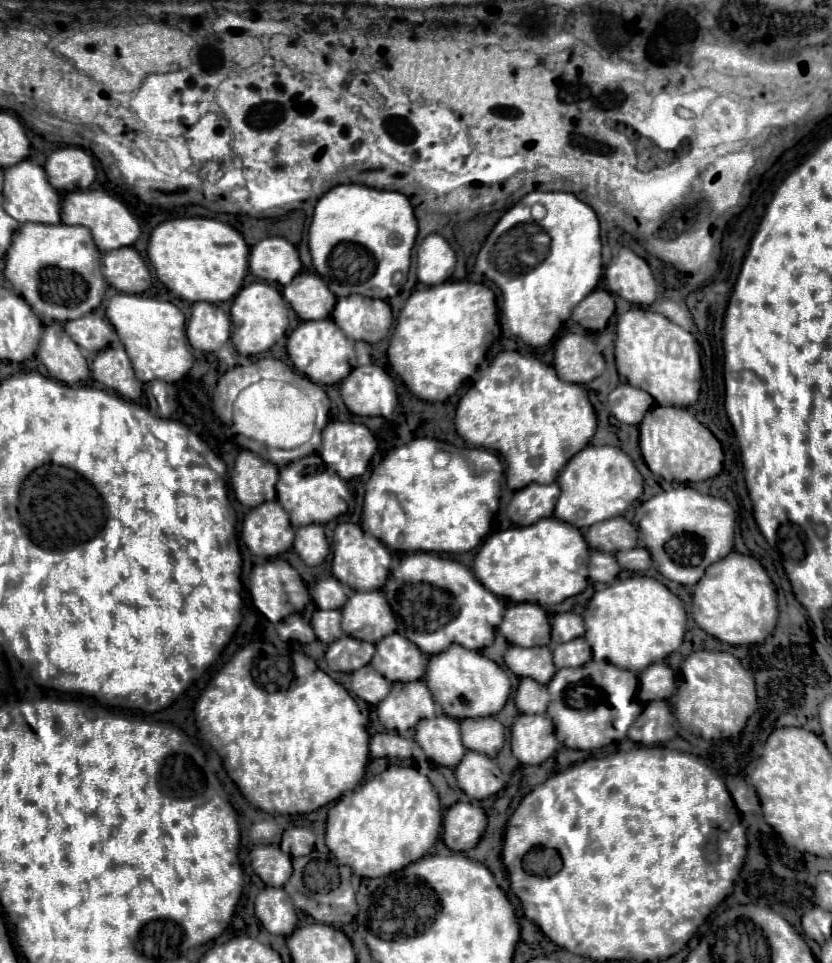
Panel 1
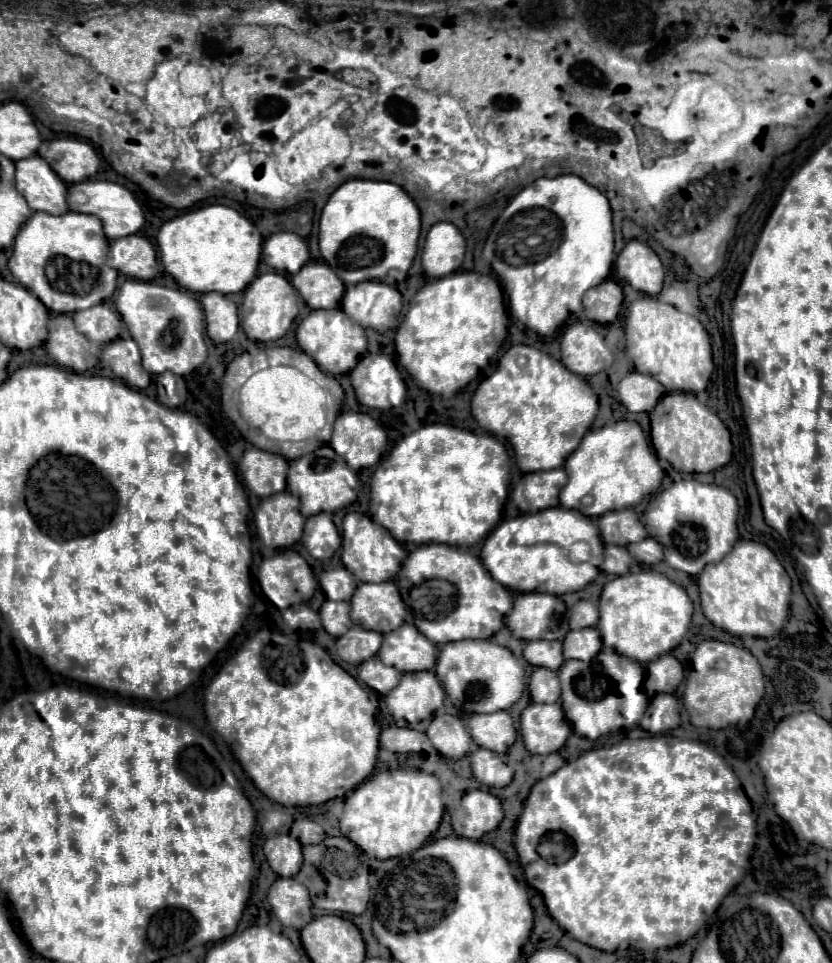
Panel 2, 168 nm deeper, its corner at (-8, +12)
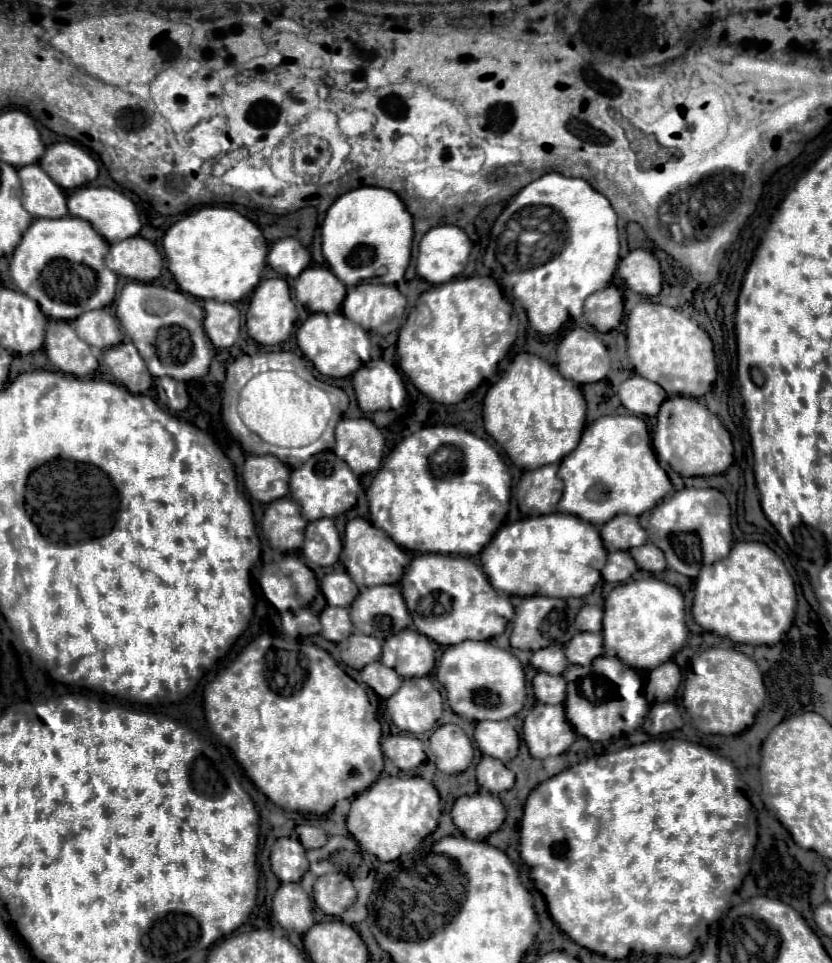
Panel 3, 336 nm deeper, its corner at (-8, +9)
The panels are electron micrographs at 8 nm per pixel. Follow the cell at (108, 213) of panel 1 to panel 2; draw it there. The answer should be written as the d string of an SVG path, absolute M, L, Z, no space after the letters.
M84 180L78 184L70 184L68 186L68 206L72 212L84 212L84 214L98 216L102 220L104 234L108 240L136 234L144 226L144 212L140 208L140 204L136 202L134 194L116 182Z

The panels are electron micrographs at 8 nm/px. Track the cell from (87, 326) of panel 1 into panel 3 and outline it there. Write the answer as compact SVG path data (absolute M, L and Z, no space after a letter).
M108 309L86 311L76 321L72 321L78 337L92 347L108 349L122 343L124 335L116 317L110 315Z

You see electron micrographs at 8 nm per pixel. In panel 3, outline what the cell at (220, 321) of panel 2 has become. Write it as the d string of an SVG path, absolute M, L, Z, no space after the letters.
M214 299L204 303L204 327L214 347L232 347L240 333L240 311L232 303L218 303Z

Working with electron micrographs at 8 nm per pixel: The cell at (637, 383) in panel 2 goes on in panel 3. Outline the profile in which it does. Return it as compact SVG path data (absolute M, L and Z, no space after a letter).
M632 375L630 379L626 379L620 385L618 395L620 395L622 405L628 411L636 415L646 415L646 417L654 417L660 405L664 403L664 399L668 397L666 391L658 383L652 383L640 375Z

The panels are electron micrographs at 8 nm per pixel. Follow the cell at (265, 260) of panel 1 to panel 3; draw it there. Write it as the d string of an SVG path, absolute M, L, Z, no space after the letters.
M294 237L276 241L268 253L268 265L284 277L298 277L310 263L310 253Z

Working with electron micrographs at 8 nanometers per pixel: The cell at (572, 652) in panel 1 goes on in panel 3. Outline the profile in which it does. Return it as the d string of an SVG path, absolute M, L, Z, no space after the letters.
M576 633L566 645L566 659L574 665L590 665L600 655L602 655L600 633Z

